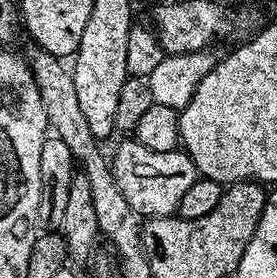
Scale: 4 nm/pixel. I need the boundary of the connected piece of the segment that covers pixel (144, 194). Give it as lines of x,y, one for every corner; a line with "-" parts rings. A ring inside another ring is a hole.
127,137
113,155
113,170
117,189
129,201
131,208
141,217
171,217
178,212
181,197
189,193
189,185
197,177
193,161
186,151
180,149
169,153
153,153
145,149
134,137

